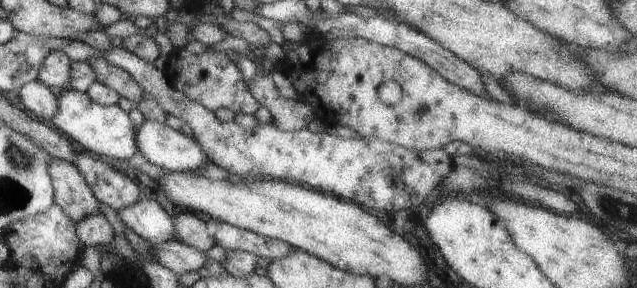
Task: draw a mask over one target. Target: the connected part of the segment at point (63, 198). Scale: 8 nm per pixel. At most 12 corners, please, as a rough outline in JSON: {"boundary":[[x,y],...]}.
{"boundary":[[49,158],[53,203],[74,221],[100,212],[71,162]]}

